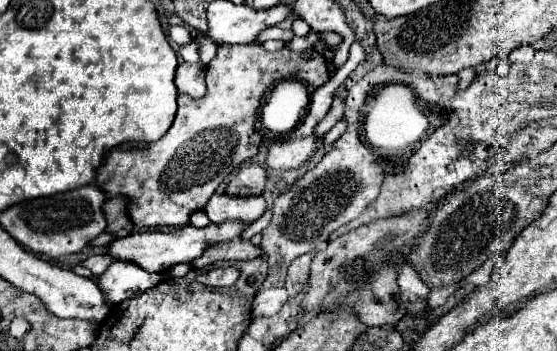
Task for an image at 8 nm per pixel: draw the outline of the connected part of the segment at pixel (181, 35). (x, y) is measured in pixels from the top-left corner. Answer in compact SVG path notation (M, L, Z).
M170 25L168 35L176 45L184 45L190 41L190 31L184 25Z

